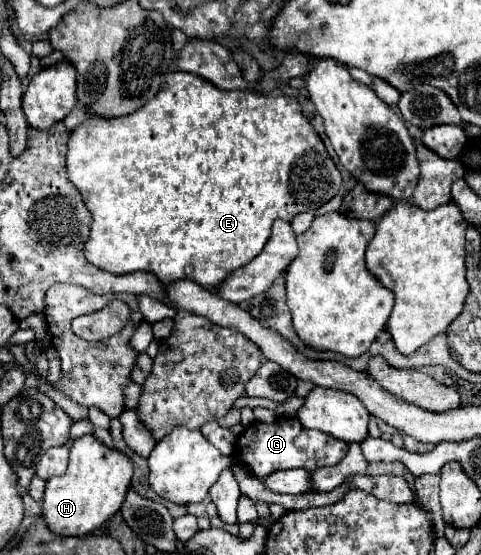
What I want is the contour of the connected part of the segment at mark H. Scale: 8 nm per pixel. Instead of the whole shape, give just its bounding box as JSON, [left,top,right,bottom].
[42,434,132,536]

